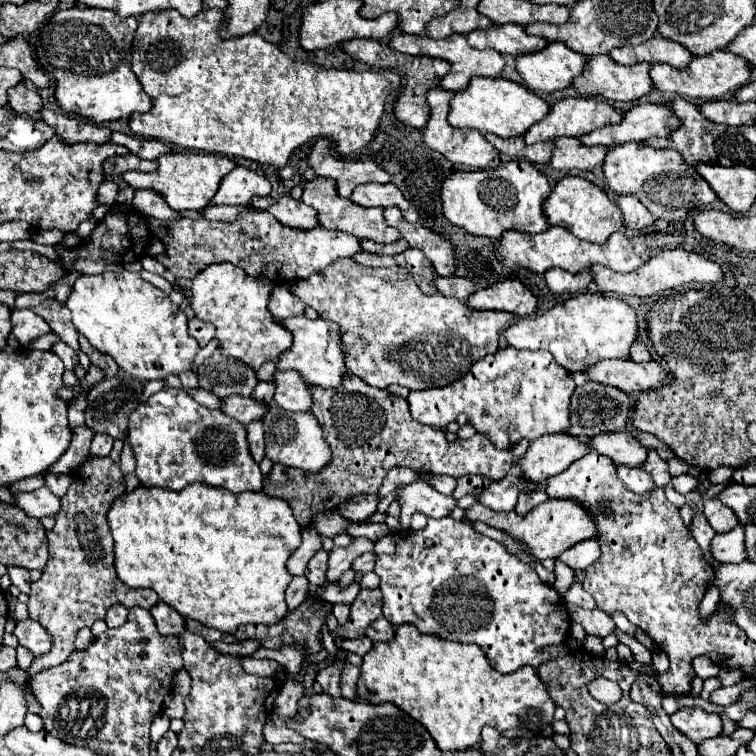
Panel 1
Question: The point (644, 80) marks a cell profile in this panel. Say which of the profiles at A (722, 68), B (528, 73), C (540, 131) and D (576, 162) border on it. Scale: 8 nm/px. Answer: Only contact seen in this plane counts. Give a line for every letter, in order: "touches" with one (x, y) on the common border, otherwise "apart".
A: touches (650, 76)
B: touches (582, 71)
C: touches (591, 97)
D: apart

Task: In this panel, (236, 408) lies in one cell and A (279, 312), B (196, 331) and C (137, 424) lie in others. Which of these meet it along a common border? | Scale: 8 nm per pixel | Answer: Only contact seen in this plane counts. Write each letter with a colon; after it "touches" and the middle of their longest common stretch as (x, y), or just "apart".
A: apart
B: apart
C: touches (231, 418)

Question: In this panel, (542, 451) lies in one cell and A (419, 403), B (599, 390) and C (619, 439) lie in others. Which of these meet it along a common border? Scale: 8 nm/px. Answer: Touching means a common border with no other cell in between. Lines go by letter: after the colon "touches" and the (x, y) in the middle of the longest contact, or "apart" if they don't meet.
A: touches (546, 433)
B: touches (573, 436)
C: touches (587, 444)

